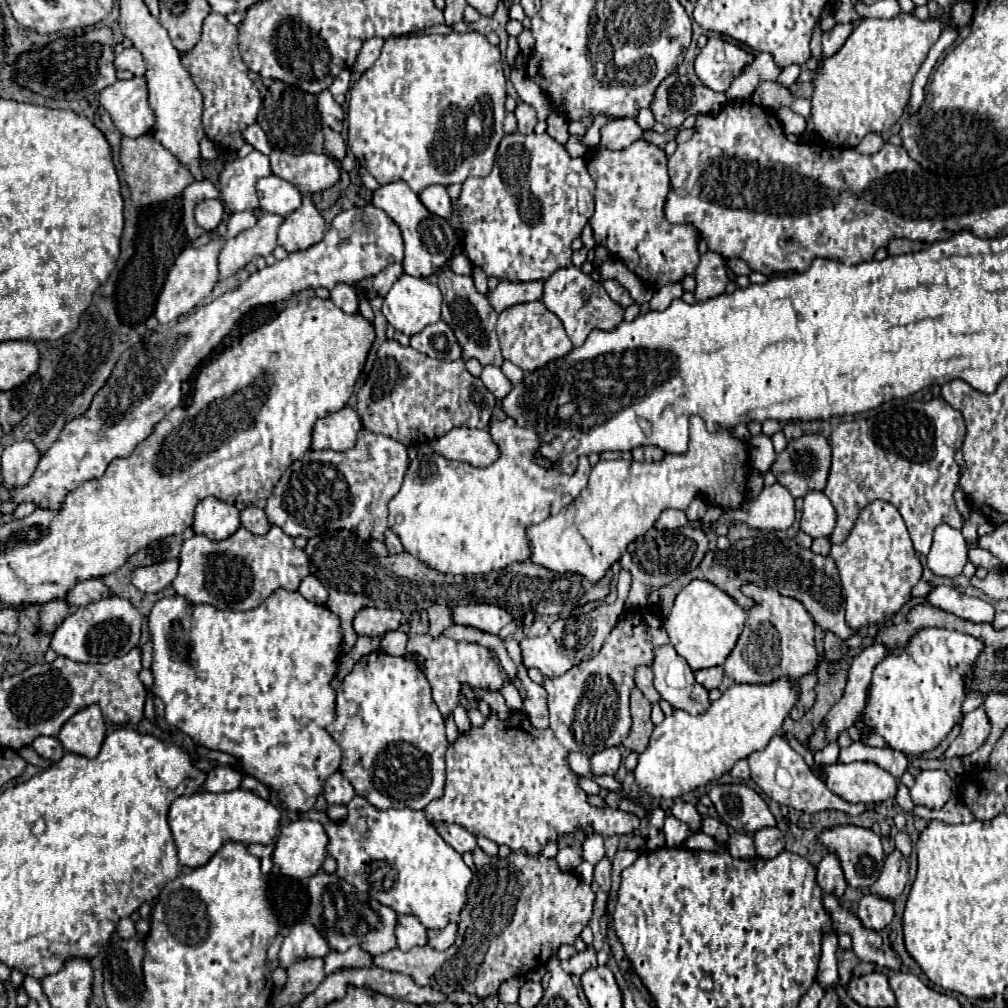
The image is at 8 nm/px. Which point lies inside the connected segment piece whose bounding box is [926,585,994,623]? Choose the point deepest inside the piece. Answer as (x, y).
(945, 597)

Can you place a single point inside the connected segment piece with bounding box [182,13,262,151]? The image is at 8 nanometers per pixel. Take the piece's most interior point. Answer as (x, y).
(231, 102)

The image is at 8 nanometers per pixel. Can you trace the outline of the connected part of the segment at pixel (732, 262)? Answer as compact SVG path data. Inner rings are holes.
M729 259L727 261L727 266L737 276L740 276L740 275L749 276L750 273L752 272L748 264L742 259Z

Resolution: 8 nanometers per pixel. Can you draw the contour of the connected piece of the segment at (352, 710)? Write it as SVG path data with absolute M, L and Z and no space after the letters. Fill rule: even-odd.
M372 651L362 657L354 669L342 679L336 691L336 719L328 733L342 749L340 773L356 789L356 795L368 799L378 809L426 809L426 805L442 797L444 789L444 753L448 741L444 735L444 719L432 701L430 683L424 673L406 657L394 657Z

